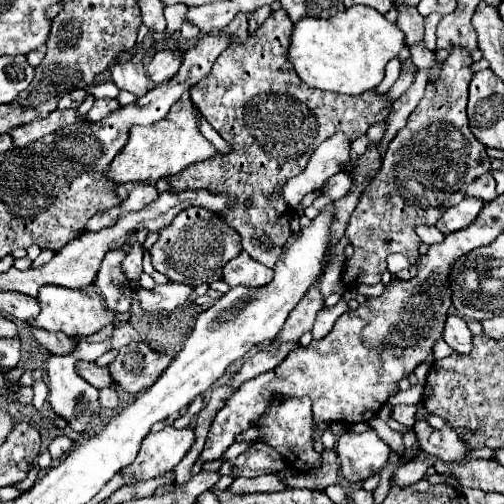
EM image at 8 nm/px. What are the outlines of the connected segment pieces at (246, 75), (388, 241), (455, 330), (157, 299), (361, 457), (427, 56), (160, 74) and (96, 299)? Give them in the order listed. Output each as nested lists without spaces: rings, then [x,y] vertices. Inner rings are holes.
[[[283,9],[273,11],[245,43],[239,43],[235,37],[229,49],[217,57],[209,75],[191,87],[195,107],[231,145],[231,151],[227,155],[215,153],[211,159],[193,163],[185,167],[185,171],[165,177],[173,193],[199,189],[231,193],[235,197],[233,207],[221,211],[221,219],[239,231],[243,249],[265,267],[277,263],[291,235],[289,221],[293,209],[277,195],[277,187],[281,187],[285,179],[299,175],[325,139],[337,131],[357,139],[391,111],[391,103],[387,103],[385,95],[377,95],[375,91],[347,97],[301,83],[301,77],[289,67],[289,59],[285,59],[285,51],[289,51],[289,31],[293,31],[289,15]],[[247,199],[253,201],[251,209],[245,207]],[[265,233],[273,239],[273,249],[267,253],[259,245],[259,237]]]
[[[455,47],[451,49],[451,55],[443,61],[441,73],[427,85],[425,95],[417,109],[411,113],[407,125],[397,131],[395,139],[389,143],[387,153],[383,157],[383,169],[377,175],[377,179],[369,185],[369,189],[361,195],[349,225],[345,229],[345,237],[351,241],[355,253],[345,261],[345,275],[342,282],[345,286],[375,285],[381,281],[383,273],[387,271],[387,257],[391,253],[403,253],[405,257],[417,257],[419,255],[419,243],[421,239],[415,235],[415,227],[419,223],[433,225],[437,219],[453,205],[461,203],[465,199],[467,185],[477,179],[481,173],[487,173],[491,169],[491,159],[487,155],[487,147],[477,141],[477,137],[469,129],[467,119],[467,91],[469,81],[473,77],[469,65],[471,57],[467,49]]]
[[[451,313],[447,317],[443,339],[457,353],[469,353],[473,349],[473,333],[471,333],[469,325],[463,317],[459,317],[455,313]]]
[[[169,281],[165,285],[155,285],[153,291],[147,291],[143,287],[139,287],[137,291],[139,291],[141,309],[145,313],[157,313],[157,311],[171,311],[181,307],[193,293],[193,287]]]
[[[367,429],[363,433],[343,433],[337,439],[335,451],[343,477],[351,483],[359,483],[387,465],[391,449],[373,429]]]
[[[415,43],[413,47],[409,47],[411,51],[411,59],[413,63],[421,69],[421,67],[431,67],[433,61],[435,61],[435,55],[433,51],[429,51],[427,47],[423,47],[423,43]]]
[[[157,51],[155,57],[147,63],[147,75],[153,85],[161,85],[169,81],[181,67],[181,57],[183,53],[173,53],[173,51]]]
[[[45,285],[45,287],[41,287],[41,293],[37,299],[41,303],[41,313],[27,323],[33,327],[47,329],[47,331],[63,331],[69,337],[97,333],[105,325],[113,325],[115,317],[117,317],[117,313],[113,313],[113,309],[109,309],[105,305],[105,299],[95,285],[83,287],[83,289],[67,289],[67,287],[57,287],[57,285]]]

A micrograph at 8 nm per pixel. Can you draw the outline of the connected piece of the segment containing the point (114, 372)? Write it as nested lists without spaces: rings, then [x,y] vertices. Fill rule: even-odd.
[[[129,343],[119,349],[119,355],[109,363],[113,387],[125,393],[141,393],[151,387],[173,355],[153,351],[147,343]]]

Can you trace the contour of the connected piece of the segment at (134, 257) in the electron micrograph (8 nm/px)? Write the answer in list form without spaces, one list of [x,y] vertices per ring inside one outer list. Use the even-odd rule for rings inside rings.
[[[137,241],[131,245],[131,251],[123,259],[123,269],[131,281],[139,279],[139,275],[143,273],[143,243]]]

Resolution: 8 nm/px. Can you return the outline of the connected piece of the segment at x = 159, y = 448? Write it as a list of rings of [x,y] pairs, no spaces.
[[[165,427],[159,433],[149,433],[141,443],[135,461],[123,469],[125,483],[153,479],[163,475],[165,471],[171,471],[187,455],[193,443],[195,443],[193,427],[185,429]]]

